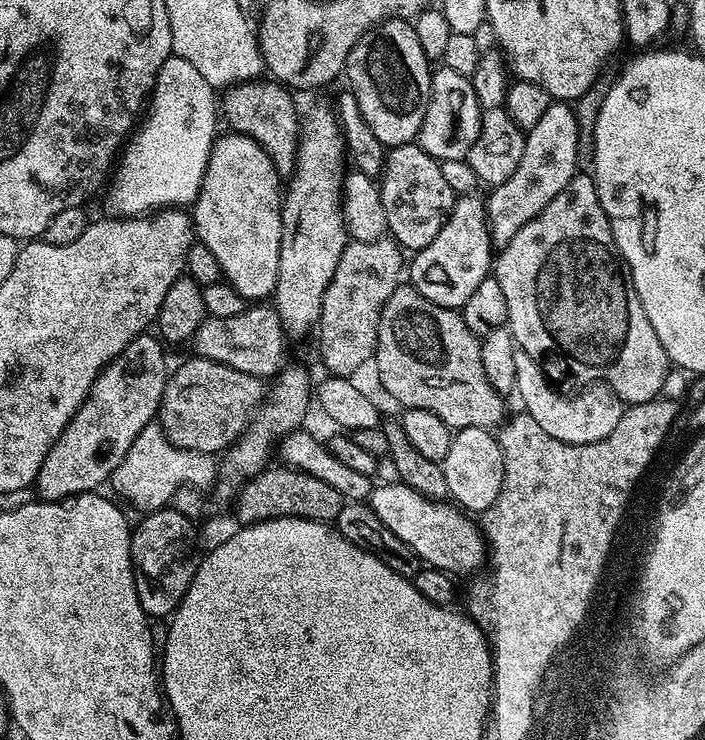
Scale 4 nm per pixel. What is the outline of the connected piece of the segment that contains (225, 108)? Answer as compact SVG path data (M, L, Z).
M271 78L235 84L222 96L222 116L232 123L233 133L254 138L266 150L281 178L291 177L296 169L296 147L300 144L301 113L296 113L293 93Z

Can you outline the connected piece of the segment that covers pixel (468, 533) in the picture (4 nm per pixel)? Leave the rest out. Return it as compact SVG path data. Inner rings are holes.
M380 482L373 487L370 506L374 514L378 514L378 518L382 518L382 522L386 522L386 526L390 526L390 530L394 530L394 534L398 534L398 538L402 538L402 542L406 542L406 546L410 546L427 567L437 568L456 578L467 572L479 573L485 567L486 541L480 525L455 503L431 500L401 482Z

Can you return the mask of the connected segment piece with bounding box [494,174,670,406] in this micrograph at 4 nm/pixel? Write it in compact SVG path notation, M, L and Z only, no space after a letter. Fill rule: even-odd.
M591 175L573 176L566 190L558 194L558 198L554 198L554 202L550 202L550 206L546 206L542 214L530 218L530 222L526 222L526 226L522 226L522 230L518 230L518 234L514 234L514 238L510 238L510 242L499 249L494 260L494 275L498 286L502 286L502 294L506 297L506 310L508 311L506 327L511 332L513 340L516 341L517 349L530 354L530 358L534 358L534 362L544 371L549 381L557 382L556 380L562 379L563 376L577 376L580 380L588 380L584 382L603 382L611 388L612 393L618 399L628 406L650 402L663 393L664 379L670 371L670 361L662 342L658 342L658 334L654 334L654 326L650 326L650 318L646 318L646 310L642 310L642 302L634 290L634 282L628 273L624 255L620 253L614 242L612 227L606 218L606 210L602 210L596 181Z

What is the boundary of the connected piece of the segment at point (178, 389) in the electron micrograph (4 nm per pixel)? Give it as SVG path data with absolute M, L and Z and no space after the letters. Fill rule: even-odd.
M198 355L191 359L169 375L158 423L174 446L191 452L220 454L235 443L256 415L256 409L264 402L266 384L261 377L234 370L234 366L224 366Z

